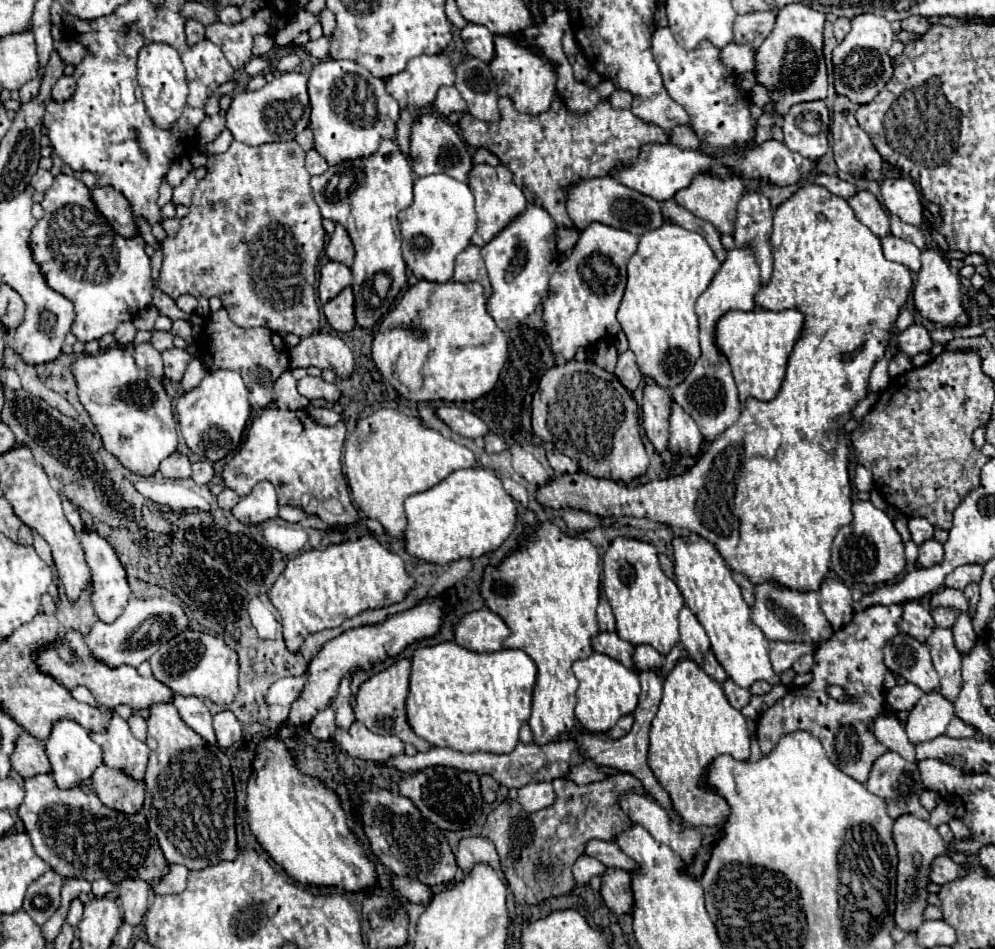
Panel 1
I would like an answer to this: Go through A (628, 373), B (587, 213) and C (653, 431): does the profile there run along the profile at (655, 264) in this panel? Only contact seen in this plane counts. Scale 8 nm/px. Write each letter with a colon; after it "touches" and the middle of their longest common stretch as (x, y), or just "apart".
A: touches (637, 363)
B: touches (652, 228)
C: touches (658, 384)

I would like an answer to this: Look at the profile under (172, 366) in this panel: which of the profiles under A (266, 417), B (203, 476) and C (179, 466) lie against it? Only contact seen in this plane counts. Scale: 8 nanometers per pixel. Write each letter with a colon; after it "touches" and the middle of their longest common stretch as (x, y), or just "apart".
A: apart
B: apart
C: apart

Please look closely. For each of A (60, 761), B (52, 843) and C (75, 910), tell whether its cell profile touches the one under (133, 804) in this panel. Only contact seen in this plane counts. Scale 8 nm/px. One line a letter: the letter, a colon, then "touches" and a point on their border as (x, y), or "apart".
A: touches (93, 771)
B: touches (112, 808)
C: apart

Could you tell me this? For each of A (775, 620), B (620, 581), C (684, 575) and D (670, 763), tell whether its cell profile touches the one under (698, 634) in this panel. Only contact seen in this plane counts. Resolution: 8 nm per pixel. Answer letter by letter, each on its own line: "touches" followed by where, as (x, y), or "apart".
A: apart
B: touches (678, 622)
C: touches (700, 623)
D: touches (693, 659)

